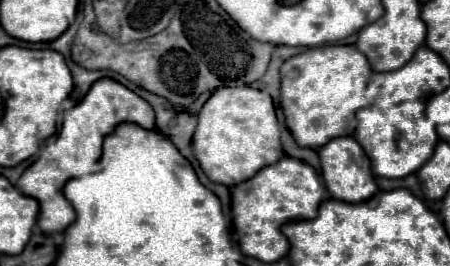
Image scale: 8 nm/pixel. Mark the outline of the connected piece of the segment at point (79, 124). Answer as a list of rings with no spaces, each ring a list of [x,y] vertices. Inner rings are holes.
[[[103,77],[91,85],[87,95],[69,111],[63,113],[63,123],[57,139],[43,147],[39,159],[23,171],[17,181],[20,191],[27,191],[39,202],[37,225],[42,233],[63,232],[69,223],[76,219],[76,213],[71,201],[63,195],[63,189],[69,179],[77,179],[83,175],[95,175],[95,165],[101,157],[101,143],[107,133],[113,131],[117,123],[137,123],[145,129],[155,129],[155,113],[153,107],[141,99],[137,93],[127,89],[115,79]],[[57,211],[57,213],[55,213]],[[57,221],[57,223],[55,223]],[[65,223],[65,225],[63,225]]]

